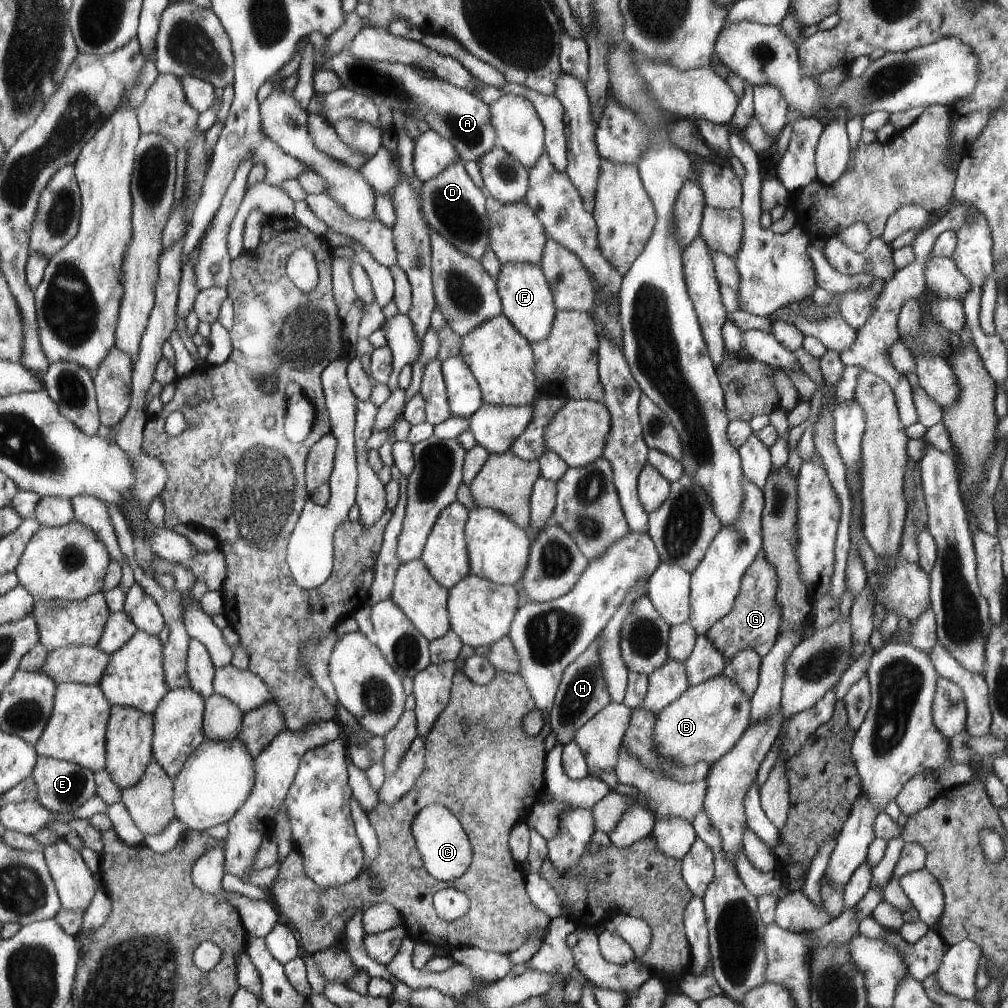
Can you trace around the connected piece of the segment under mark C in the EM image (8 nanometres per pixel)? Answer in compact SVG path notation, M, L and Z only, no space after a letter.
M432 802L424 806L410 824L412 837L423 858L426 870L430 876L439 881L453 881L460 878L470 866L473 852L467 834L460 821L443 803Z

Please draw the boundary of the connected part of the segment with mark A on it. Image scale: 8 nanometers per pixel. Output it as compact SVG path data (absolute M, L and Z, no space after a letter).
M348 48L335 54L323 66L337 74L348 90L369 98L374 104L387 104L393 111L426 122L430 129L450 141L464 162L477 162L495 145L496 133L490 122L487 104L449 81L440 78L435 80L433 73L427 74L416 66L402 63L352 57Z

